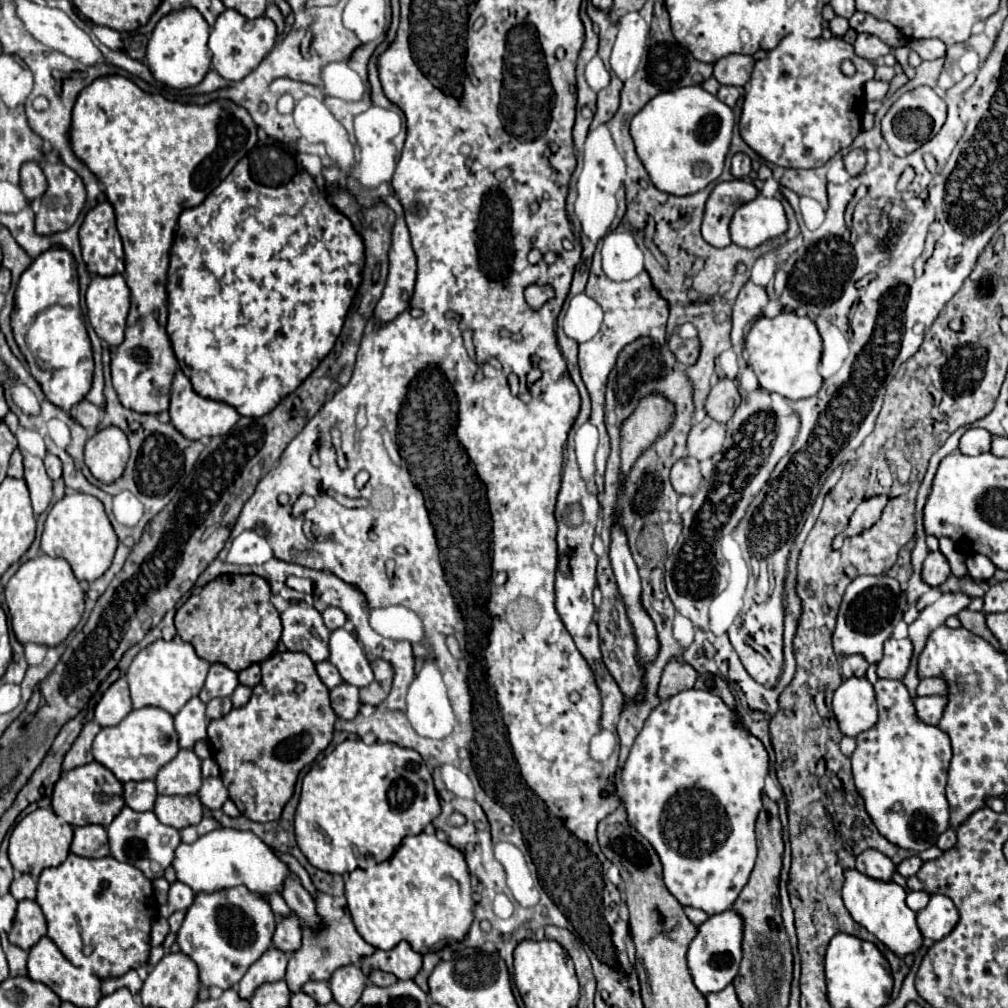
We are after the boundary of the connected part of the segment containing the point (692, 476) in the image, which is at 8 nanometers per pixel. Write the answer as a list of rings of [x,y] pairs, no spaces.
[[[695,457],[679,459],[671,469],[671,485],[679,495],[693,495],[701,485],[699,461]]]

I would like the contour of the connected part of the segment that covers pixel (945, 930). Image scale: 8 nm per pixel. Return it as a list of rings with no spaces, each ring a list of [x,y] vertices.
[[[931,895],[925,909],[917,913],[917,925],[923,937],[939,941],[953,931],[959,921],[959,913],[953,901],[945,895]]]

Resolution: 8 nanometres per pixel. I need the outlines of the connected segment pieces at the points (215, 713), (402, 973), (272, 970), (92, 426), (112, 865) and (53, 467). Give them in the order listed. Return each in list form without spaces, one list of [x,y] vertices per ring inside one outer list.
[[[217,697],[217,699],[211,699],[207,703],[207,719],[213,721],[213,719],[221,719],[223,715],[227,715],[231,711],[231,699],[229,697]]]
[[[401,941],[389,951],[377,949],[373,957],[369,957],[369,965],[361,965],[363,973],[369,977],[373,971],[387,971],[397,975],[399,979],[413,979],[421,969],[421,955],[415,953],[407,941]]]
[[[269,947],[267,953],[259,961],[255,961],[249,971],[243,975],[243,979],[237,983],[237,993],[241,999],[251,999],[255,989],[263,983],[275,983],[285,977],[289,955],[283,951],[277,951],[275,947]]]
[[[81,401],[77,407],[75,407],[75,413],[77,413],[77,423],[81,423],[87,431],[95,431],[97,425],[99,425],[99,409],[95,405],[91,405],[89,401]]]
[[[69,853],[59,867],[45,869],[37,881],[39,907],[47,919],[47,937],[59,947],[59,951],[77,967],[87,967],[99,979],[121,977],[131,969],[147,967],[151,951],[151,923],[157,915],[157,901],[153,883],[133,865],[119,863],[111,855],[103,859],[87,859]]]
[[[47,455],[47,457],[45,457],[45,469],[47,469],[47,475],[49,475],[53,481],[57,481],[57,479],[61,477],[61,461],[59,461],[59,457]]]

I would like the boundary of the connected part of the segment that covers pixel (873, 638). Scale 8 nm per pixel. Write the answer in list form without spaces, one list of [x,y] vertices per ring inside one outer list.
[[[863,575],[857,577],[845,591],[843,603],[837,615],[837,627],[833,633],[833,651],[839,657],[863,655],[865,661],[879,663],[883,657],[883,643],[891,637],[893,627],[899,623],[903,615],[903,593],[899,583],[889,575]]]

